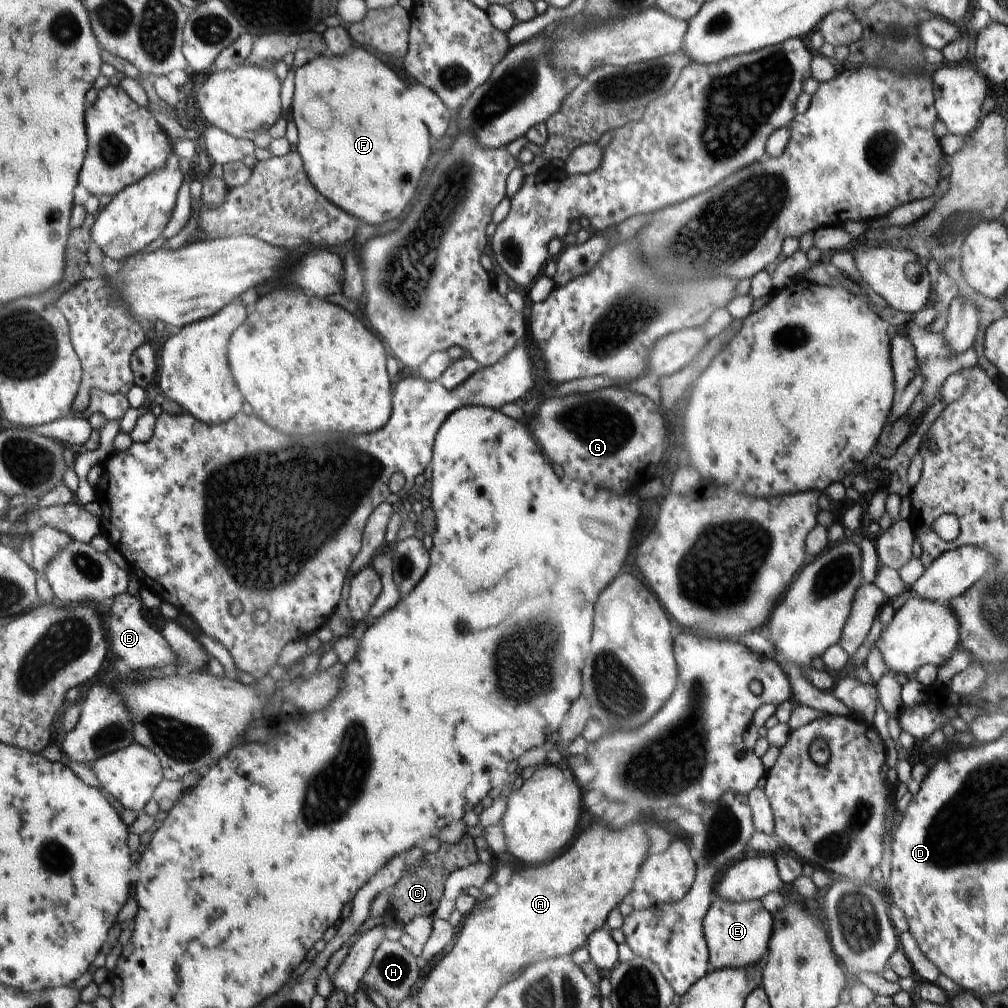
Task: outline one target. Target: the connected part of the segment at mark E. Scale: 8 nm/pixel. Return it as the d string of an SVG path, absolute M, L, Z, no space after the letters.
M717 896L710 912L703 918L703 931L710 948L710 962L716 971L744 969L750 965L763 967L770 956L774 916L763 908L759 900L730 903Z

